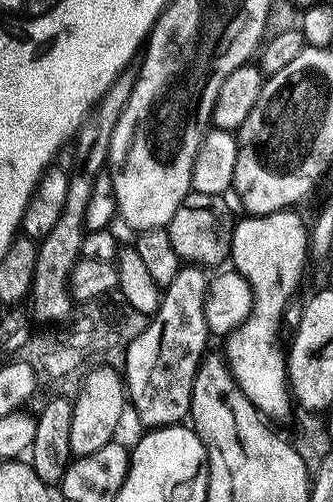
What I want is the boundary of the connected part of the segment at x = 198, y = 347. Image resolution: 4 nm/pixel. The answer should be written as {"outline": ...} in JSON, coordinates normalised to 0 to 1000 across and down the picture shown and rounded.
{"outline":[[[589,526],[547,528],[526,558],[492,572],[480,610],[438,639],[435,657],[396,667],[369,749],[396,823],[411,823],[426,851],[526,849],[568,825],[592,735],[622,703],[616,687],[634,679],[616,635],[619,576],[619,540]]]}

